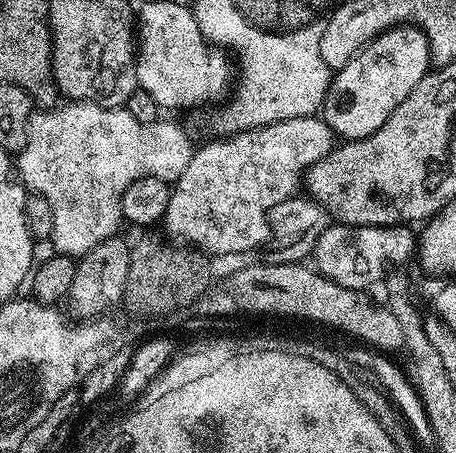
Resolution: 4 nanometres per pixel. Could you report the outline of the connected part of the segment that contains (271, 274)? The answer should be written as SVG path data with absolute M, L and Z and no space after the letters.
M258 263L255 267L237 268L241 277L238 285L238 299L247 307L258 310L298 312L314 316L317 322L323 322L339 333L345 333L371 348L382 353L393 353L403 346L400 321L392 317L390 308L381 302L373 303L369 294L344 289L344 285L336 285L336 281L328 281L328 277L319 275L313 266L300 263Z

